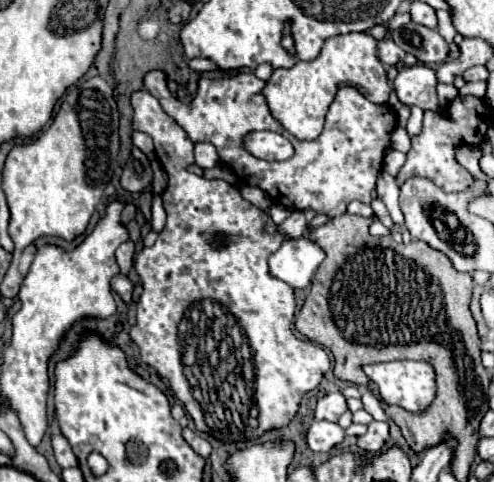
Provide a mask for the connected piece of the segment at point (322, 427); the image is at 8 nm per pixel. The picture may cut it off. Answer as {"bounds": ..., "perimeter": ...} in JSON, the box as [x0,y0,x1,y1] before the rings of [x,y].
{"bounds":[307,421,345,451],"perimeter":[[[313,421],[313,425],[307,431],[307,443],[311,451],[331,451],[337,447],[345,437],[345,431],[331,421]]]}

